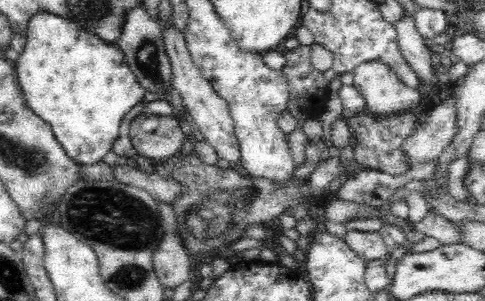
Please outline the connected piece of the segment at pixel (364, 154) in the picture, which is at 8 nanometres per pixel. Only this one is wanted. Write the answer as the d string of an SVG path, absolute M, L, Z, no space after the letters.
M409 111L393 117L385 117L384 120L378 120L378 117L369 115L367 112L357 115L349 115L348 127L357 141L355 147L355 161L365 168L375 169L391 176L401 175L410 169L405 152L403 152L403 141L407 139L409 132L418 127L417 115L415 111Z

